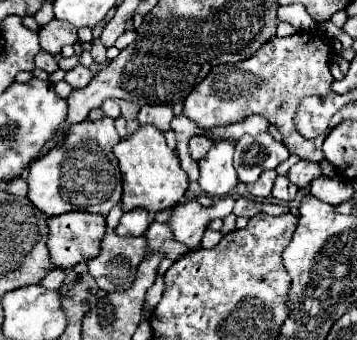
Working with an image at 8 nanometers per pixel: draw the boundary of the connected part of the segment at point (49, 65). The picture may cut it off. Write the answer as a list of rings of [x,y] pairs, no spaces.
[[[39,50],[39,54],[35,56],[35,66],[41,68],[41,70],[45,70],[45,72],[49,72],[49,74],[59,68],[57,60],[53,56],[49,56],[49,52],[45,52],[45,50]]]

